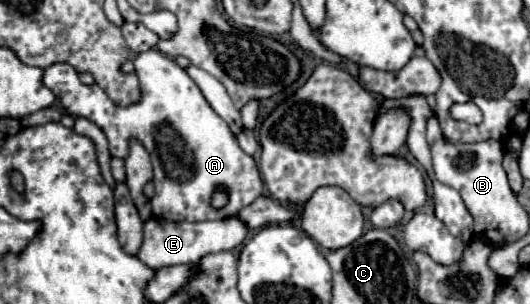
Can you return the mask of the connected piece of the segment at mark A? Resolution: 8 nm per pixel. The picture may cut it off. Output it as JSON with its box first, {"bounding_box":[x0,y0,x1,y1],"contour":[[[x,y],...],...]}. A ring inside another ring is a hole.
{"bounding_box":[43,49,263,223],"contour":[[[149,49],[149,51],[139,53],[133,59],[133,63],[135,63],[135,73],[141,83],[141,97],[137,103],[131,103],[127,107],[115,105],[99,85],[83,85],[79,81],[79,77],[75,75],[77,71],[67,63],[55,63],[55,65],[47,67],[45,75],[43,75],[43,83],[57,95],[57,99],[61,99],[61,103],[69,115],[85,117],[101,127],[101,131],[105,133],[105,137],[109,141],[109,151],[113,157],[121,157],[121,159],[127,157],[129,137],[137,137],[143,143],[143,147],[151,155],[153,173],[155,173],[153,175],[155,195],[151,197],[151,207],[153,207],[153,215],[157,219],[191,221],[191,223],[207,221],[207,219],[225,219],[225,217],[237,215],[243,207],[251,205],[263,193],[263,181],[261,181],[259,169],[257,169],[253,157],[249,157],[239,147],[229,125],[225,125],[225,121],[221,121],[221,117],[217,117],[217,113],[213,113],[213,109],[205,101],[205,97],[199,91],[199,87],[195,85],[195,81],[187,75],[187,71],[181,69],[173,57],[161,53],[159,49]],[[215,187],[225,187],[229,191],[229,203],[219,211],[215,211],[209,203]]]}

